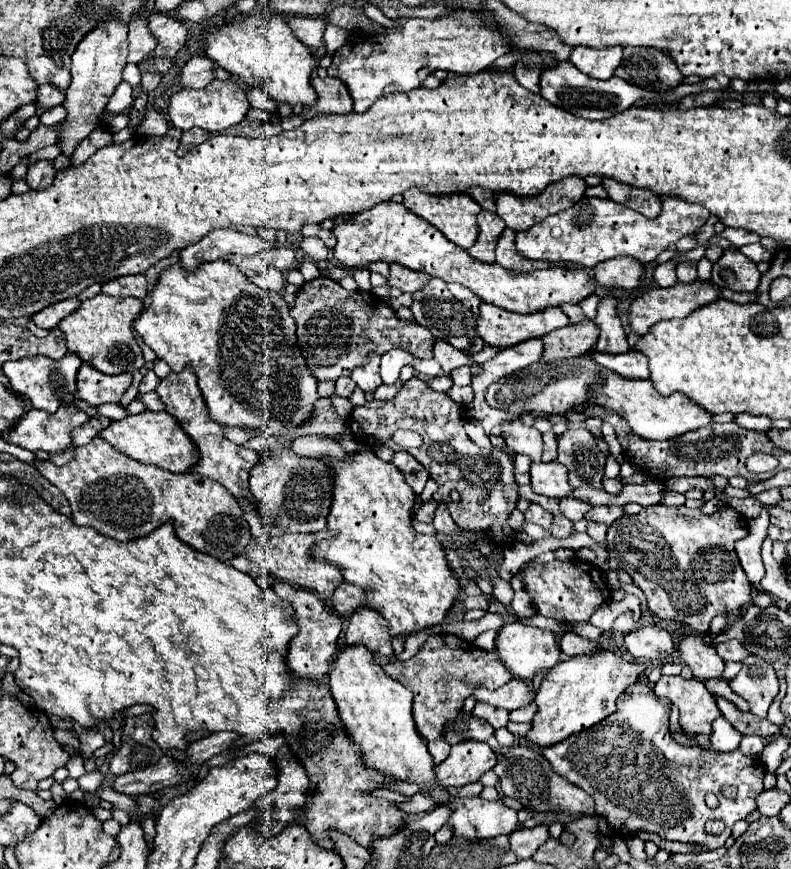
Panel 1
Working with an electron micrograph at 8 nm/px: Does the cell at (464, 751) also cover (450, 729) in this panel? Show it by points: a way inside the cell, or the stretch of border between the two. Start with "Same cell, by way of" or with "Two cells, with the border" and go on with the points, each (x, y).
Two cells, with the border (451, 745), (458, 744), (463, 740), (478, 740), (489, 744), (489, 746), (493, 749), (493, 752), (496, 755), (498, 755)

